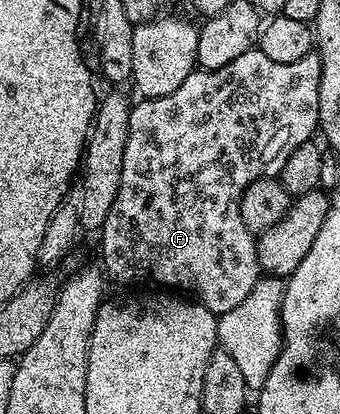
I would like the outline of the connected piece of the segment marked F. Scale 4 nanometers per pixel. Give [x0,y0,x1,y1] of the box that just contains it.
[99,49,320,316]

